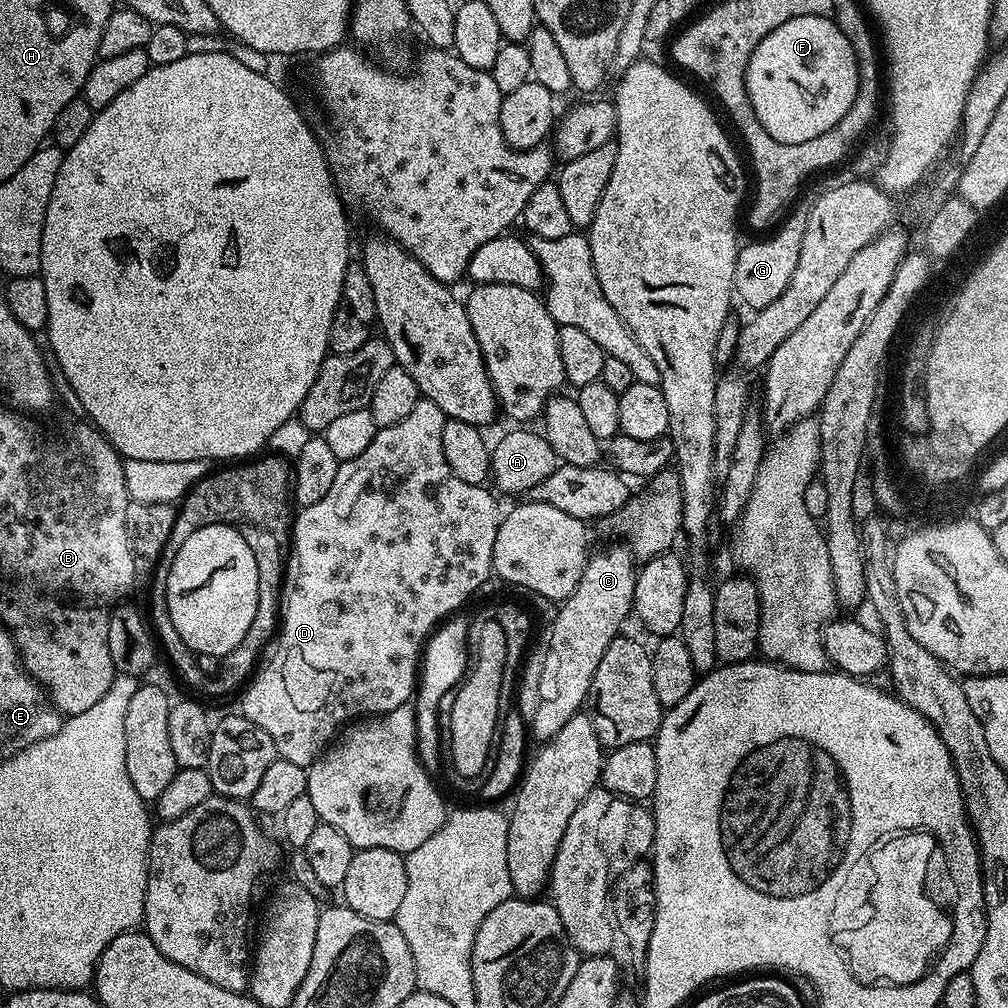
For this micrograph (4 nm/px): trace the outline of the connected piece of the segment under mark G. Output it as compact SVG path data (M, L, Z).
M803 211L796 212L773 236L768 236L765 240L760 240L757 244L748 244L739 249L736 253L736 286L735 295L744 304L749 304L749 309L759 310L770 306L770 302L774 302L774 298L778 298L778 294L782 294L782 290L786 290L786 286L790 282L790 274L794 274L794 266L798 266L798 254L802 254L802 234L806 230L807 215Z

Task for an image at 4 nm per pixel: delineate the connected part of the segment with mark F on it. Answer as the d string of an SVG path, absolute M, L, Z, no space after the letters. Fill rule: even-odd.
M831 15L790 18L790 22L782 22L778 30L770 30L766 38L753 45L743 77L756 114L757 125L762 129L763 135L765 132L774 139L771 141L780 146L810 142L810 138L818 138L838 126L838 122L846 118L846 110L854 106L854 98L860 85L860 71L854 46L850 46L850 38L842 34Z

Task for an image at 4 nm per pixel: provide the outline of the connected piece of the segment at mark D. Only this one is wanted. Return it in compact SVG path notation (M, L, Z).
M420 399L414 410L402 418L402 422L394 422L394 426L379 429L374 442L370 442L370 446L358 454L358 458L341 463L338 478L334 478L334 486L330 486L326 498L314 502L314 506L300 508L295 513L291 525L290 551L284 566L283 588L279 596L278 627L255 667L254 675L243 689L244 701L239 708L246 718L250 718L250 722L254 722L254 726L262 726L262 730L274 738L277 757L294 762L294 766L308 769L349 722L357 718L371 718L409 703L418 687L418 661L426 641L441 621L463 609L460 607L476 596L478 586L493 572L492 551L502 519L502 507L495 500L497 497L491 491L487 492L484 484L462 482L462 478L454 478L454 470L446 466L446 454L442 454L442 426L445 419L443 410L433 400Z

